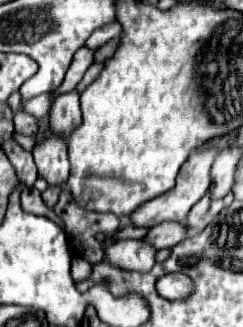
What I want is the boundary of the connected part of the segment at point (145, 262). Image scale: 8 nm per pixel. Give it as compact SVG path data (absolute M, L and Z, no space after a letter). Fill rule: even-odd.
M118 240L106 248L106 260L124 270L148 272L156 262L156 248L146 240Z

